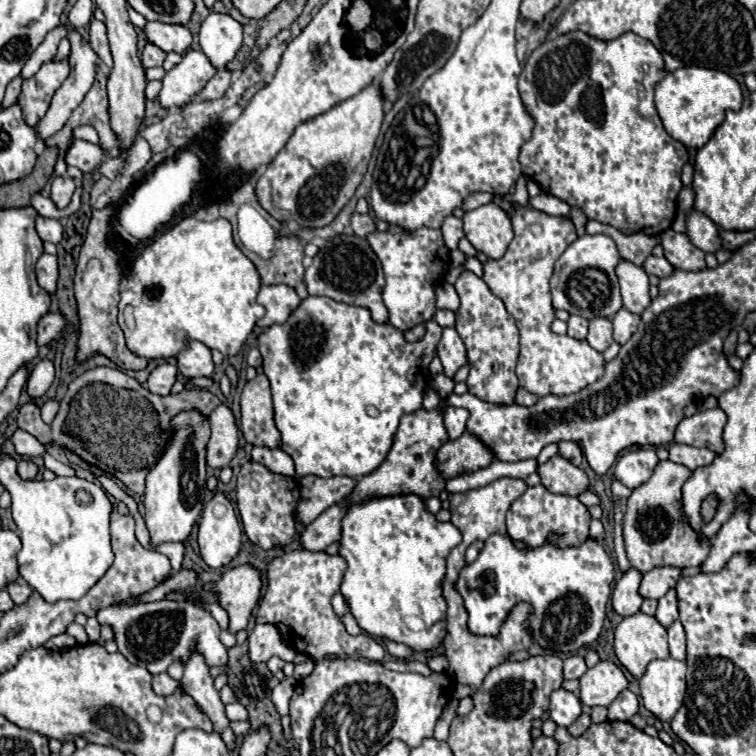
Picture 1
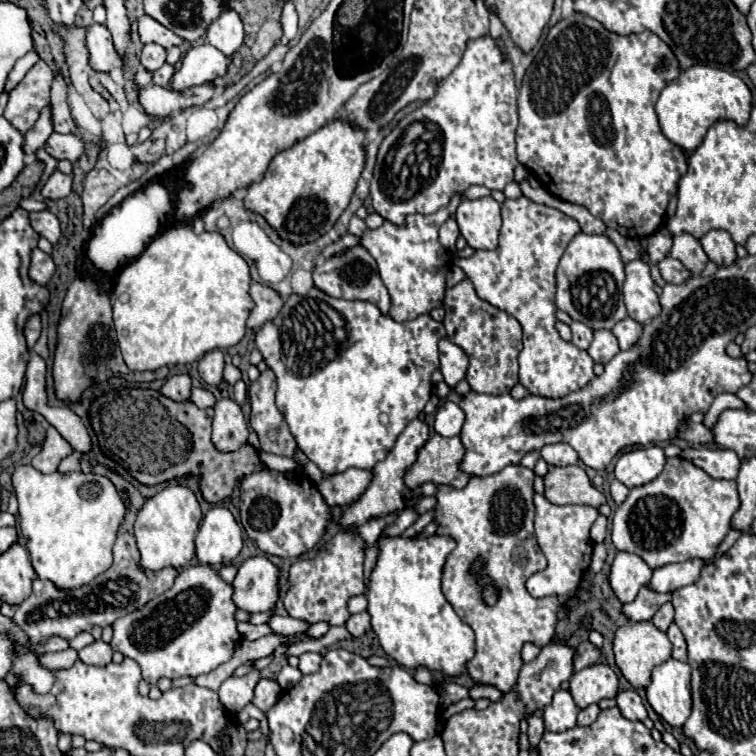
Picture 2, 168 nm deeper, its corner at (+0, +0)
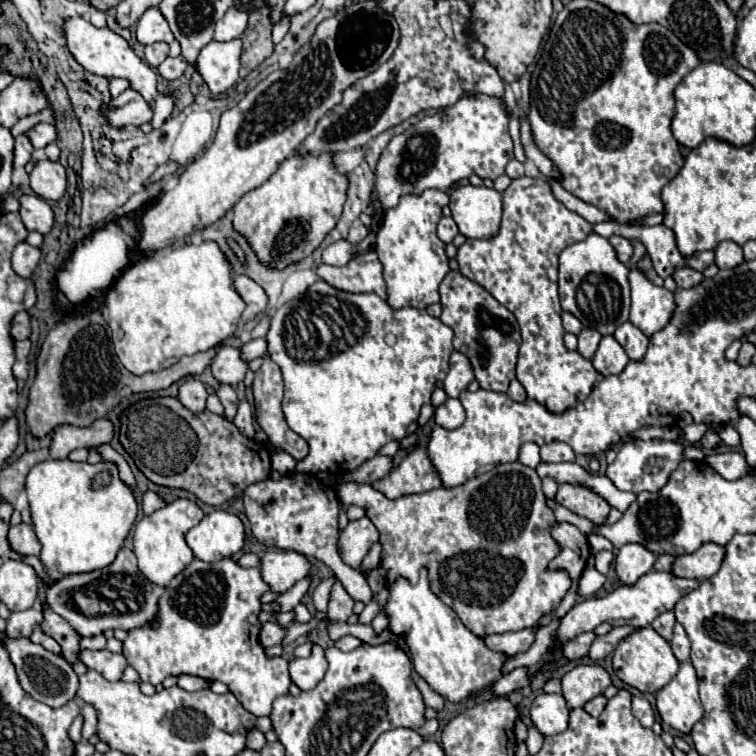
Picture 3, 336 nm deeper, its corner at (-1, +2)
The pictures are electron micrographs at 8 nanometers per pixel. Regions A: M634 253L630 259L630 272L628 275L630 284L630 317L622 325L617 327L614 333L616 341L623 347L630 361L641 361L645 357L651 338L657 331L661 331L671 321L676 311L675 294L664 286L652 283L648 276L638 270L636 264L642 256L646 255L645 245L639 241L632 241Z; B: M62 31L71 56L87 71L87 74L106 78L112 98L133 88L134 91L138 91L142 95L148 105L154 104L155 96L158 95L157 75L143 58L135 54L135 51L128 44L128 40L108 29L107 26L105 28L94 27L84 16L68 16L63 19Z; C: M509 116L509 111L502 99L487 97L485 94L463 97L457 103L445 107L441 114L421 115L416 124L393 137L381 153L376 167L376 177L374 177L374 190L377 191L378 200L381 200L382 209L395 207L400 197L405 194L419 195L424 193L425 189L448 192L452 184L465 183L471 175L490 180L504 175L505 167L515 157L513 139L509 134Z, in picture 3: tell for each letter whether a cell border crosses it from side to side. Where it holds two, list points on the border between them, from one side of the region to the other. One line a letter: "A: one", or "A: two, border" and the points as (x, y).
A: two, border (627, 320), (632, 322), (648, 338)
B: two, border (107, 81), (112, 77), (120, 77), (130, 87)
C: one

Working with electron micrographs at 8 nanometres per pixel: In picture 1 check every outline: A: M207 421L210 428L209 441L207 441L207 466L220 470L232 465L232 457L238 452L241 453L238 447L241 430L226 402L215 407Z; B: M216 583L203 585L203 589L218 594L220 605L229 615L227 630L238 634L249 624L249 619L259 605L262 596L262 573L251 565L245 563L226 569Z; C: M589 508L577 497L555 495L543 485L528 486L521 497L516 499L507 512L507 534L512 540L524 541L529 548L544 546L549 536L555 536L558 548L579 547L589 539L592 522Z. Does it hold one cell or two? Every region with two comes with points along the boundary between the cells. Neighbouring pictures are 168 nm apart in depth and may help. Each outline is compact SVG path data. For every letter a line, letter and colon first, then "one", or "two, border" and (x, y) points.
A: one
B: one
C: one

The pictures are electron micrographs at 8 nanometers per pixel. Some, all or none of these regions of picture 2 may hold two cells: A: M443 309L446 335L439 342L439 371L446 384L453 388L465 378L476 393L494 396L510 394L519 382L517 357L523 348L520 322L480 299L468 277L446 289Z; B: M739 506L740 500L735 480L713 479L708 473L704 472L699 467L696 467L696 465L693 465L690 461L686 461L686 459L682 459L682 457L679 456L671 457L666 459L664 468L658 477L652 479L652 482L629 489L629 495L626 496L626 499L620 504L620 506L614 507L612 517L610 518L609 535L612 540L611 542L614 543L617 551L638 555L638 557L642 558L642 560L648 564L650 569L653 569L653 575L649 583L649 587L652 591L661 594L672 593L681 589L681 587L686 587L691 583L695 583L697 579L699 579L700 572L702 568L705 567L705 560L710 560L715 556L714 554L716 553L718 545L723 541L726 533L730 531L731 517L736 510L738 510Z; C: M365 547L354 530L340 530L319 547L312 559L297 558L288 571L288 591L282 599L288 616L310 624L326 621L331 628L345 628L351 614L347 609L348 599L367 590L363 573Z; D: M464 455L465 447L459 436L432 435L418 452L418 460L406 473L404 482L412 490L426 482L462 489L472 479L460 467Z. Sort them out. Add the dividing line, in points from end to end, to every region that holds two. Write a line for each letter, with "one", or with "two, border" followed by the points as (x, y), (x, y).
A: two, border (445, 335), (459, 346), (467, 356), (468, 364), (465, 370), (465, 377)
B: two, border (704, 560), (697, 557), (689, 558), (680, 562), (669, 562), (653, 570)
C: one
D: one

